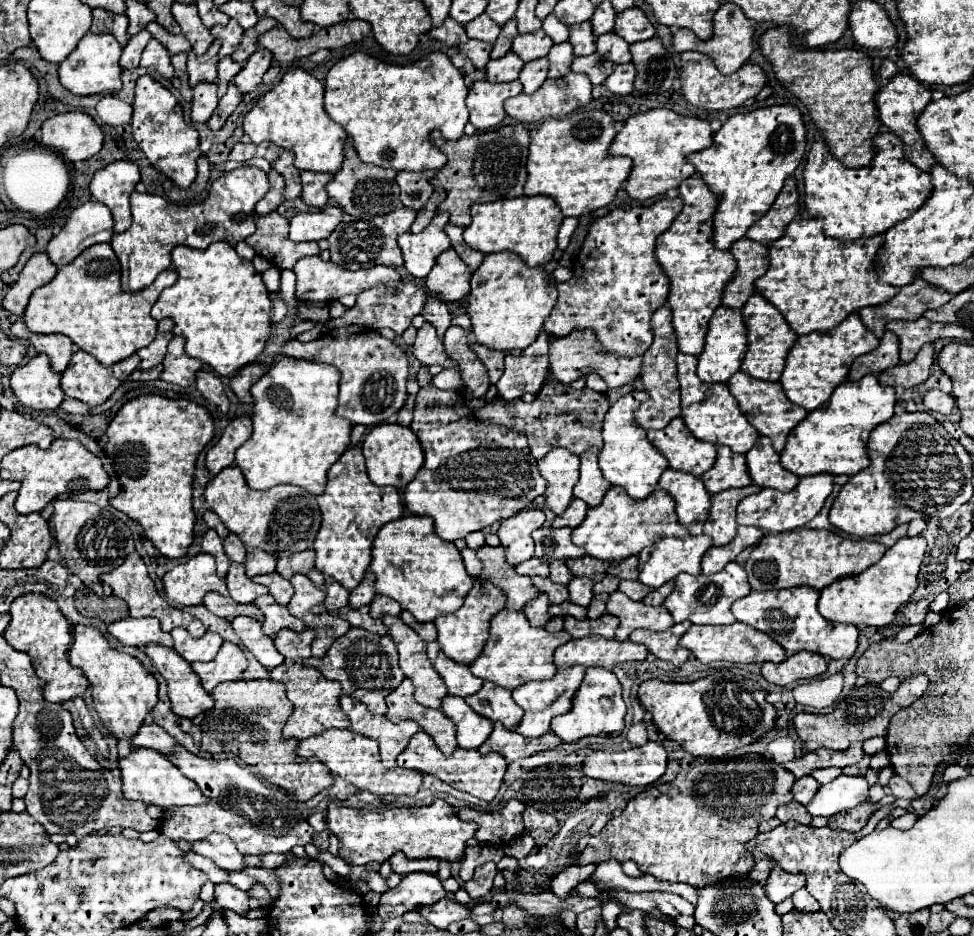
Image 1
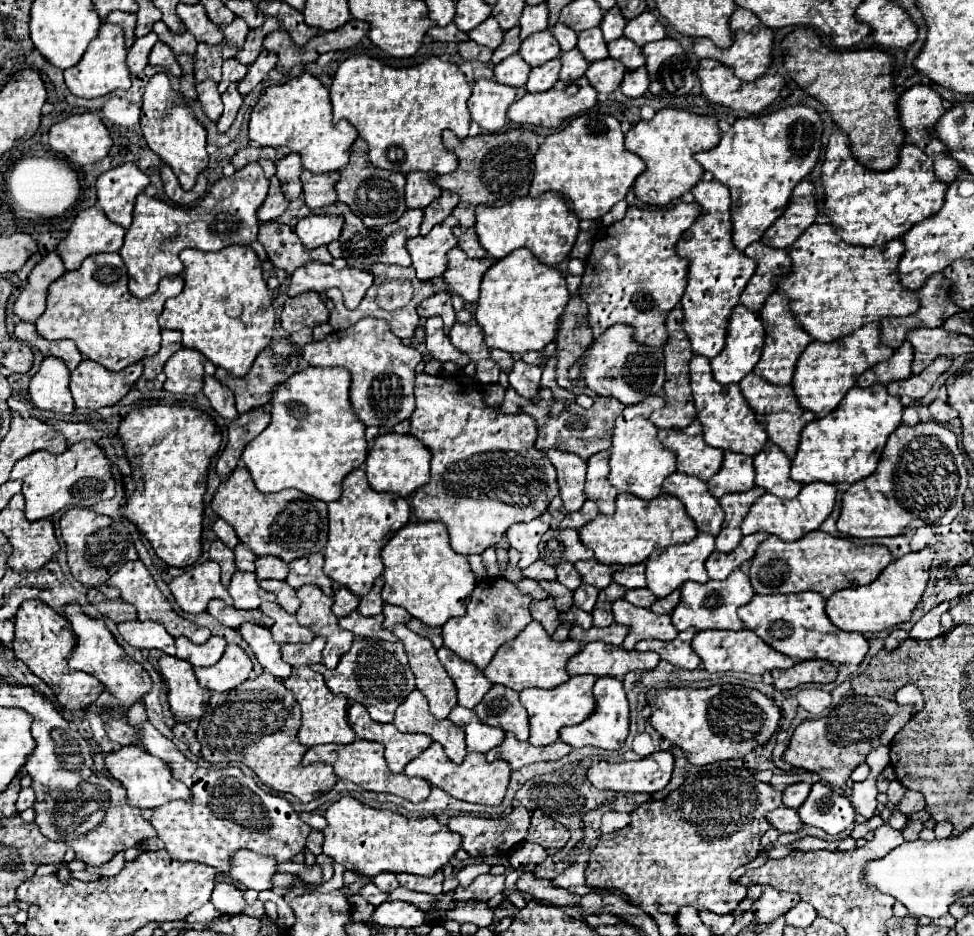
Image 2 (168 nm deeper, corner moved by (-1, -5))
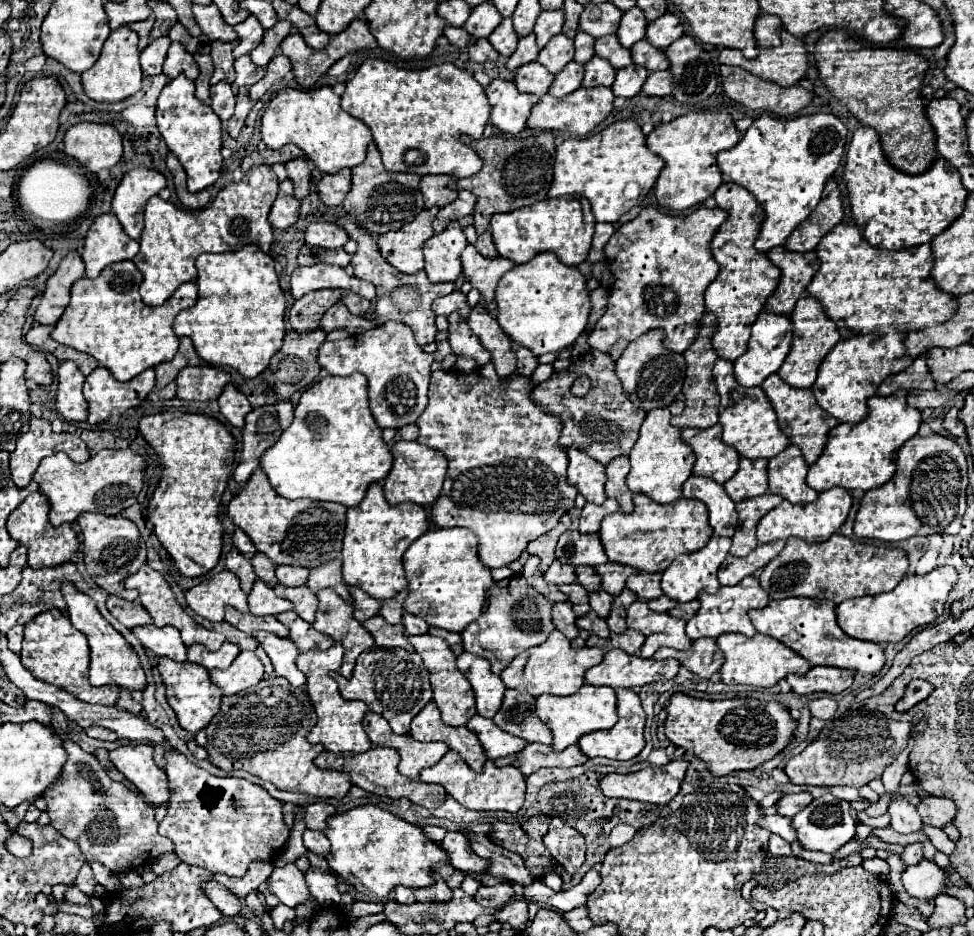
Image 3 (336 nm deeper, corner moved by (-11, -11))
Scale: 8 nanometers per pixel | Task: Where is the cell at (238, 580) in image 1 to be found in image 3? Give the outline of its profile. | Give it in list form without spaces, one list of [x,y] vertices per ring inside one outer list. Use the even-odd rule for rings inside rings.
[[[257,579],[253,591],[249,593],[249,609],[253,615],[277,615],[287,609],[293,609],[293,603],[277,597],[269,585]]]

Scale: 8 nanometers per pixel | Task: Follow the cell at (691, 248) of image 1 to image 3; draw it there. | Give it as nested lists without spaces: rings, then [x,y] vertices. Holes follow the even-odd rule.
[[[723,183],[715,193],[715,201],[723,211],[729,213],[729,217],[711,241],[711,251],[721,269],[705,291],[705,307],[719,319],[719,327],[713,335],[713,347],[717,355],[735,361],[745,353],[751,337],[751,323],[755,323],[759,311],[763,311],[767,299],[777,289],[781,271],[767,259],[765,253],[755,251],[753,247],[765,219],[763,207],[757,203],[757,199],[737,183]]]

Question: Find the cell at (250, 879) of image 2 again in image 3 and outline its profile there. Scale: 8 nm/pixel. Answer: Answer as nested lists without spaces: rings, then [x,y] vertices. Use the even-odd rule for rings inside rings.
[[[295,863],[275,869],[267,881],[269,881],[271,893],[277,895],[279,901],[287,907],[299,907],[313,899],[309,893],[309,887],[305,883],[305,875],[297,869]]]

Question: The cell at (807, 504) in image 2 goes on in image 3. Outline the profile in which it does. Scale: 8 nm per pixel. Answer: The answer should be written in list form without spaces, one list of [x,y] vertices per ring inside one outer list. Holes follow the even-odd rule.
[[[833,487],[823,493],[819,493],[817,501],[793,505],[789,501],[783,501],[779,507],[771,509],[757,525],[757,541],[759,543],[771,543],[777,539],[789,539],[789,537],[801,537],[807,543],[821,543],[827,541],[833,533],[839,531],[839,527],[845,523],[849,511],[851,511],[853,499],[847,489]]]

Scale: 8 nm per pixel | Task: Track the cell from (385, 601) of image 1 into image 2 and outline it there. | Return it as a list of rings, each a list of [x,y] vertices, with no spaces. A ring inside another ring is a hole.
[[[385,603],[383,615],[385,615],[385,629],[391,629],[395,623],[407,623],[411,619],[411,615],[405,609],[389,603]]]

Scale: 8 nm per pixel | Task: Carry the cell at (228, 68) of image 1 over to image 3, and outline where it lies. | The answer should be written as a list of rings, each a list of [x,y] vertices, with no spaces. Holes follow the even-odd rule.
[[[249,55],[235,59],[235,71],[237,71],[237,79],[233,81],[233,91],[237,91],[239,87],[249,87],[249,85],[257,83],[259,79],[263,79],[263,75],[265,75],[265,69],[255,67],[251,63]]]

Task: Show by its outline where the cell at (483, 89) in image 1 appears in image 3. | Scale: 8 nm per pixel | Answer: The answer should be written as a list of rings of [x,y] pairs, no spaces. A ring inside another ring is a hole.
[[[493,79],[485,93],[491,103],[491,123],[505,135],[521,133],[531,107],[539,101],[537,95],[521,93],[513,81],[503,79]]]

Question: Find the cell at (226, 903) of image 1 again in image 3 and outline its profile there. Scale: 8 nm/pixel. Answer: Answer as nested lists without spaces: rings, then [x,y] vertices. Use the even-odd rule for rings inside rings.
[[[207,881],[203,883],[203,891],[207,893],[207,897],[211,899],[211,903],[225,915],[225,917],[233,917],[241,911],[241,901],[239,897],[235,897],[227,887],[219,885],[217,881]]]

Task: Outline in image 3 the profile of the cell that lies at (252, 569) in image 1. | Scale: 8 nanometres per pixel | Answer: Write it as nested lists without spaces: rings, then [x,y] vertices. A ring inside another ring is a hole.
[[[277,567],[277,579],[281,585],[305,585],[309,579],[309,569],[305,567]]]

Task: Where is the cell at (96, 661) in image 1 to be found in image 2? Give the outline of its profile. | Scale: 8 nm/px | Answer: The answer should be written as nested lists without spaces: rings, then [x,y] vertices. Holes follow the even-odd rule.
[[[67,605],[65,609],[65,617],[69,619],[75,637],[77,637],[77,645],[73,649],[73,655],[69,659],[69,669],[81,669],[93,677],[97,677],[105,689],[121,703],[123,709],[129,709],[133,703],[143,701],[145,695],[151,691],[151,677],[149,673],[143,669],[141,663],[133,661],[113,639],[113,635],[109,633],[109,629],[105,627],[105,623],[101,619],[91,619],[85,613],[79,611],[79,607]]]

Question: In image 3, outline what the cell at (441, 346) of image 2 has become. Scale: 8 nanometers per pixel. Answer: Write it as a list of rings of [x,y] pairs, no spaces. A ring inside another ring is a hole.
[[[449,315],[449,343],[455,355],[473,357],[479,365],[485,365],[491,359],[491,353],[479,343],[477,335],[469,331],[469,325],[461,315]]]

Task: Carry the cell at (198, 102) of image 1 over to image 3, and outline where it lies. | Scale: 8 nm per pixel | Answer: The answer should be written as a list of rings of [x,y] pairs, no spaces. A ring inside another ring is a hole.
[[[227,81],[211,85],[211,107],[221,121],[227,121],[235,109],[235,93]]]

